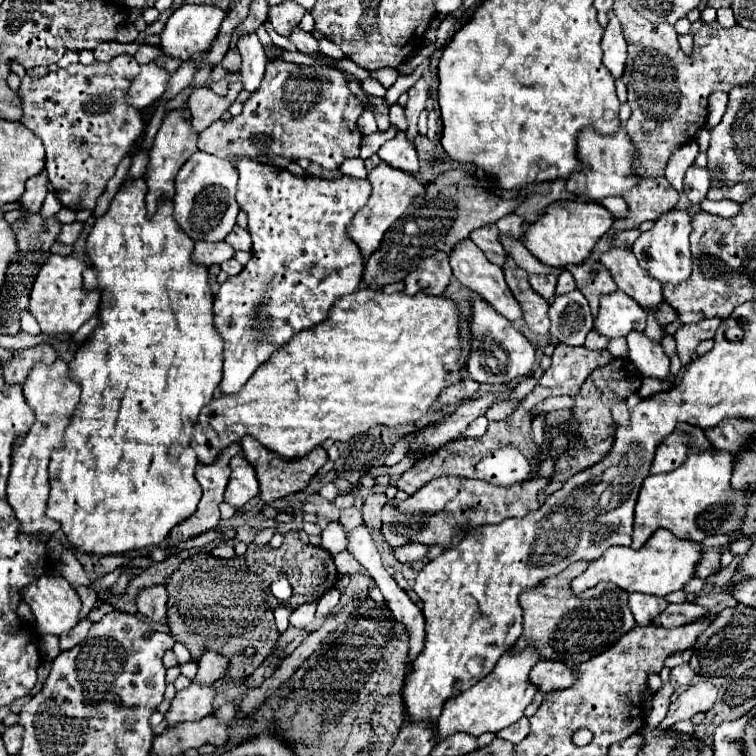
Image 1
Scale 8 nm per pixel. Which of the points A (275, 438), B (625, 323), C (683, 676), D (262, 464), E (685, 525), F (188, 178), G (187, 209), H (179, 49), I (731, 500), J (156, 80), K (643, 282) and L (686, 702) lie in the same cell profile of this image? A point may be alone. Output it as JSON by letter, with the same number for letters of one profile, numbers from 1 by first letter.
{"A":1,"B":2,"C":3,"D":4,"E":5,"F":6,"G":6,"H":7,"I":5,"J":8,"K":9,"L":10}

